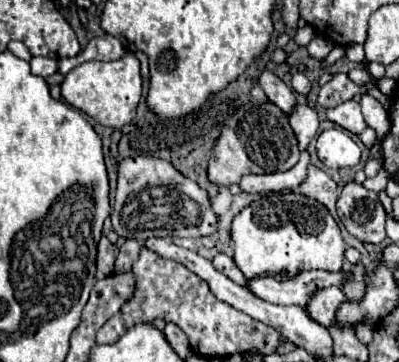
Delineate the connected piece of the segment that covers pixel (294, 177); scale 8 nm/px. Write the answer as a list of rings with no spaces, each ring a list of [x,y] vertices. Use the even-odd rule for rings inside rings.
[[[302,152],[298,164],[286,172],[274,172],[274,174],[264,174],[264,176],[256,176],[256,174],[248,174],[242,178],[240,188],[244,192],[258,192],[258,194],[266,194],[266,192],[280,192],[280,190],[294,190],[298,188],[304,180],[306,180],[306,166],[310,163],[309,152]]]

